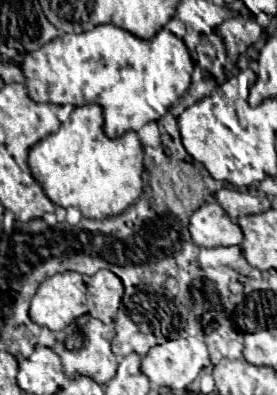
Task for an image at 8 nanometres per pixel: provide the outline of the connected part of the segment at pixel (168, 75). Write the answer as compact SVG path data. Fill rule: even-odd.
M100 24L92 28L90 32L82 34L64 34L50 44L44 44L42 48L26 54L26 58L20 64L26 90L30 92L30 98L40 104L72 104L72 106L84 106L84 104L100 104L104 110L104 132L110 138L118 138L126 134L128 130L142 128L144 124L152 120L160 120L166 110L178 102L178 98L188 90L190 76L194 70L192 58L188 56L188 48L182 40L178 40L170 30L162 28L154 38L142 40L132 36L130 32L114 26L114 24Z

